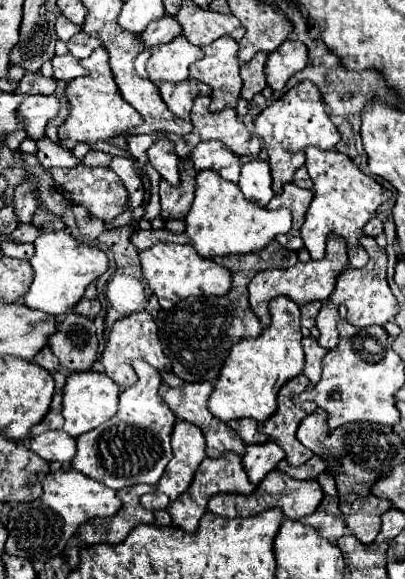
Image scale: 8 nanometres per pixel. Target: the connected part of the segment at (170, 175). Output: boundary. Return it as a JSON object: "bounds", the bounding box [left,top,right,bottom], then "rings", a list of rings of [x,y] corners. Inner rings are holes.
{"bounds":[147,137,179,185],"rings":[[[159,137],[151,145],[151,149],[147,151],[147,159],[169,185],[179,185],[179,157],[167,137]]]}

